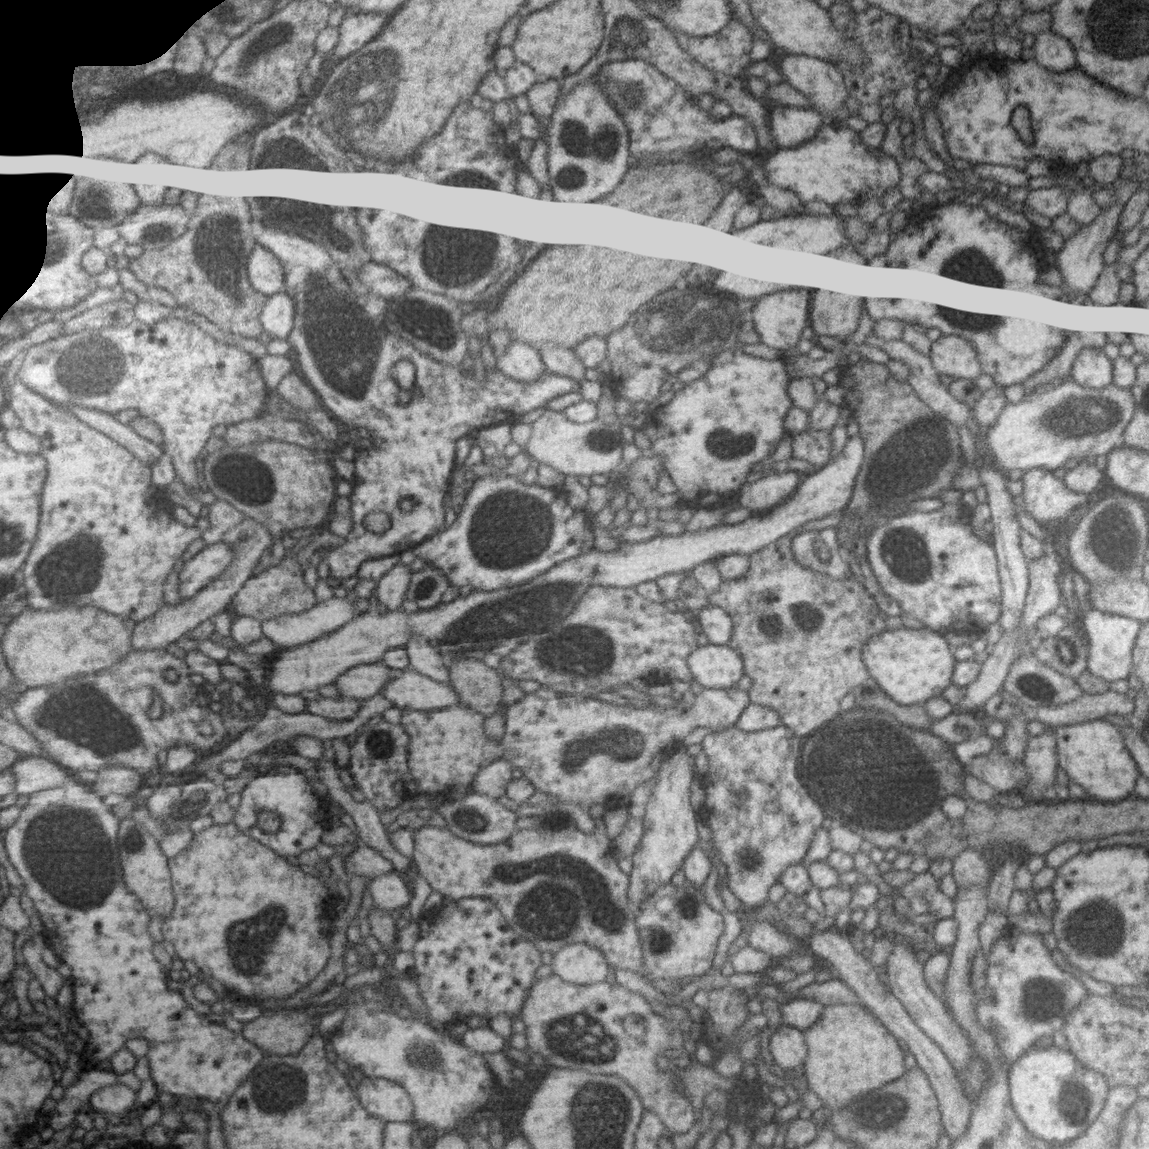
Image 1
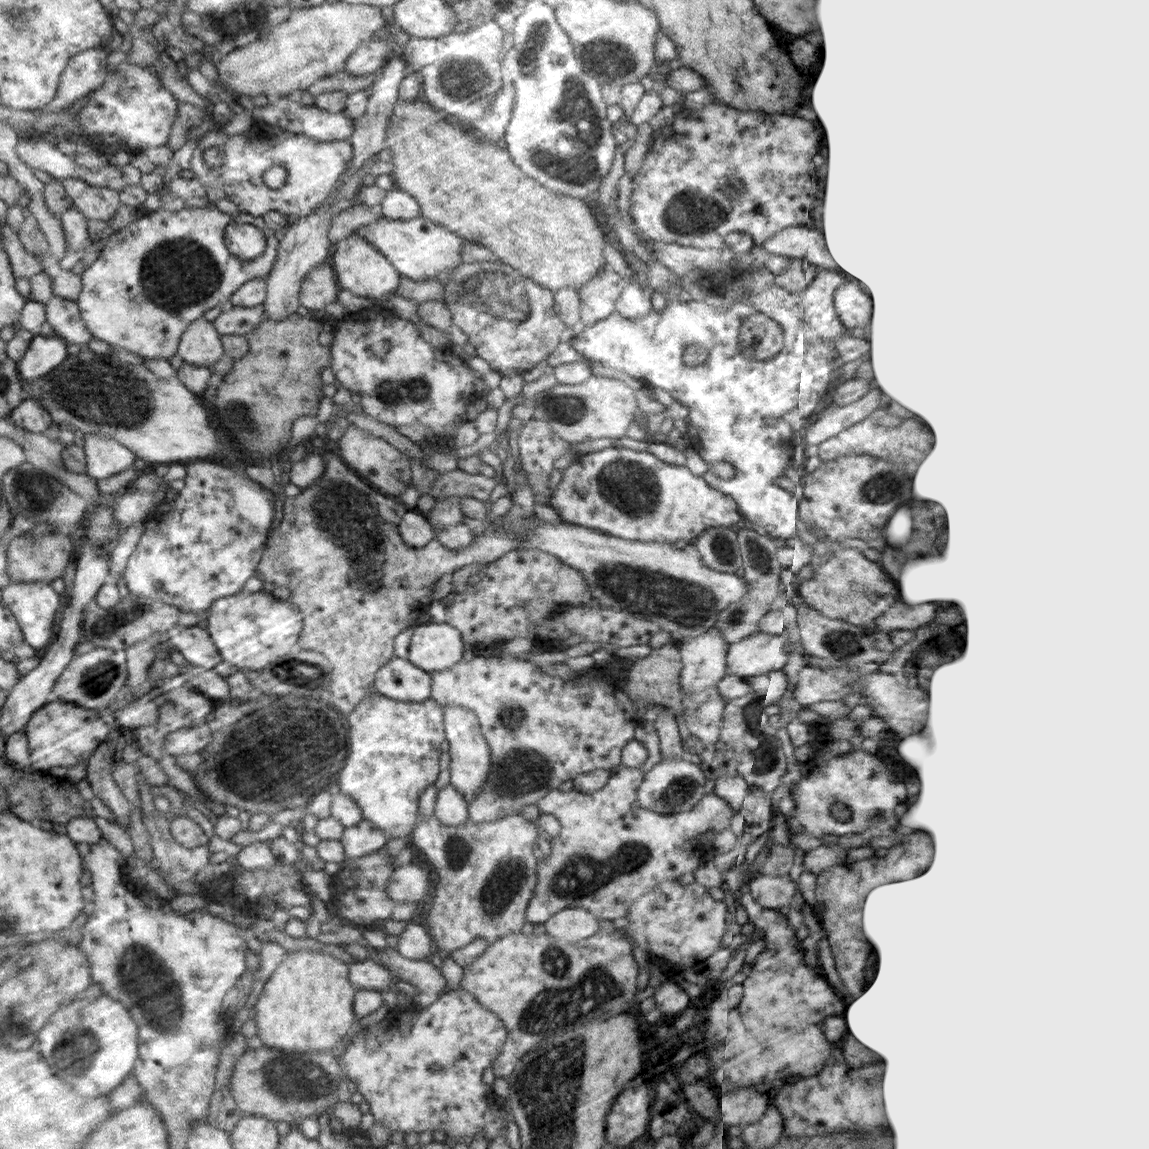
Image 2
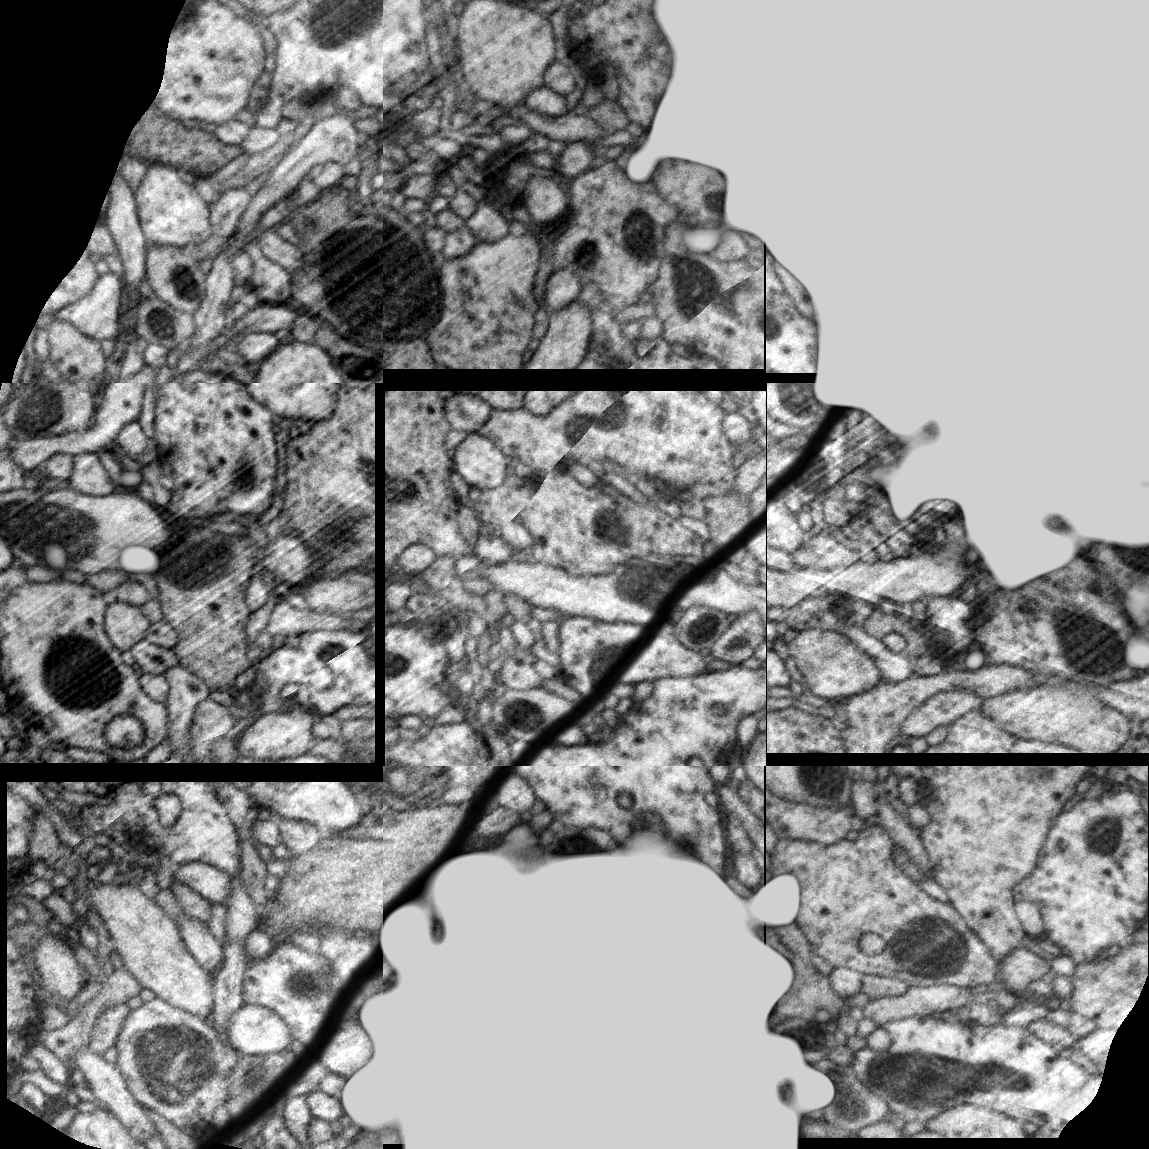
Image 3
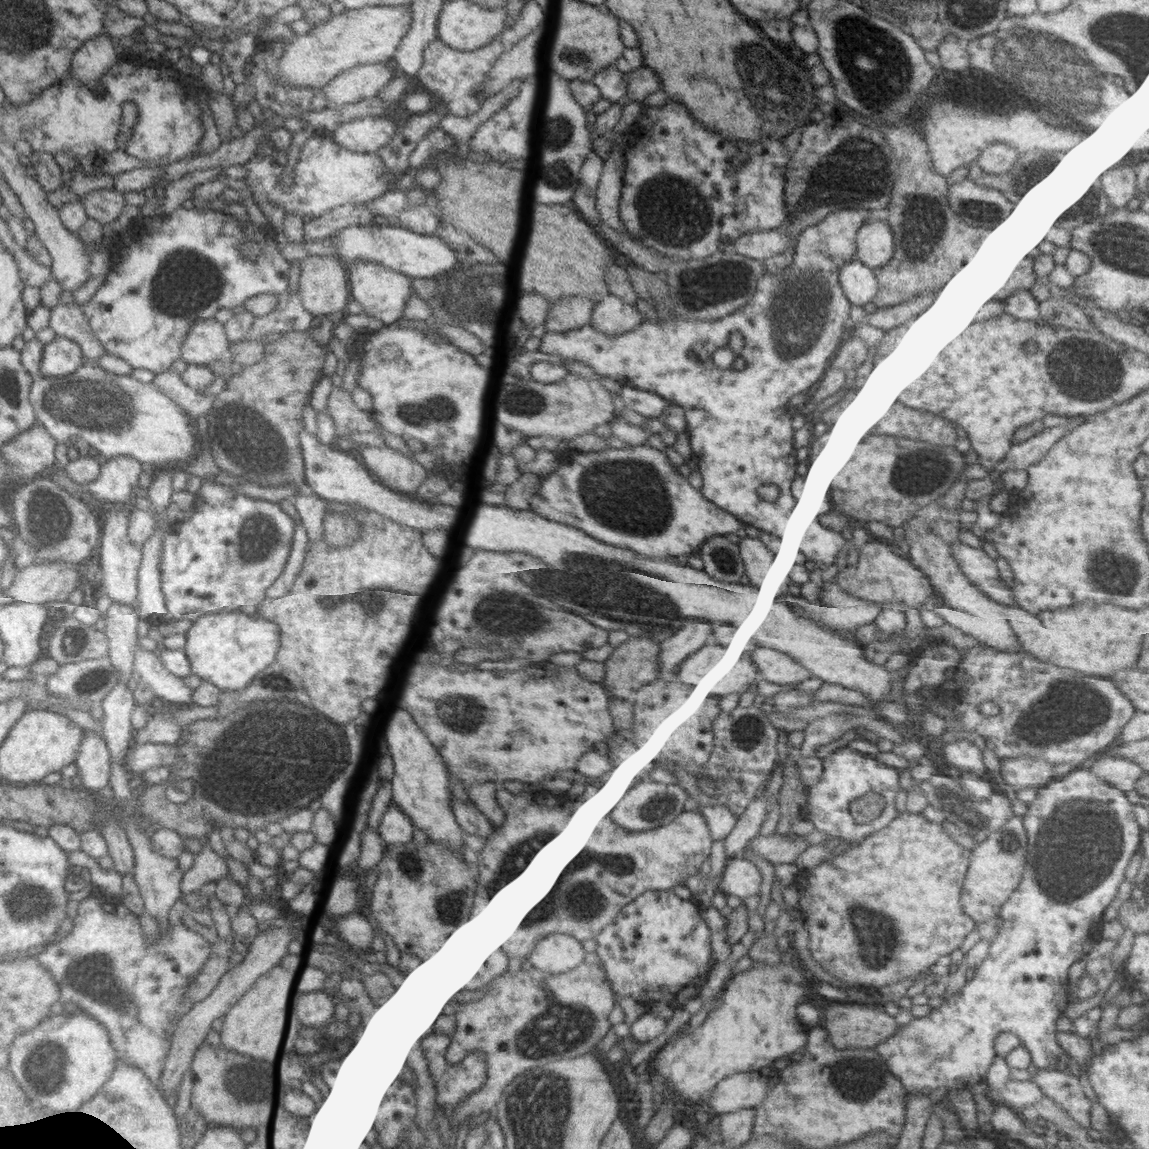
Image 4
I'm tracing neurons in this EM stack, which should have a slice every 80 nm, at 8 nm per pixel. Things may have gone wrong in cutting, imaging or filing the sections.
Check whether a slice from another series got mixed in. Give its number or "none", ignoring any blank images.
none

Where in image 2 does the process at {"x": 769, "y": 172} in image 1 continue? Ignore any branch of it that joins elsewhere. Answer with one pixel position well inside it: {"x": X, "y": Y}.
{"x": 313, "y": 167}

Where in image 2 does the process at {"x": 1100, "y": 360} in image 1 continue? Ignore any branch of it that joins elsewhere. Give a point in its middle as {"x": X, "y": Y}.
{"x": 45, "y": 353}

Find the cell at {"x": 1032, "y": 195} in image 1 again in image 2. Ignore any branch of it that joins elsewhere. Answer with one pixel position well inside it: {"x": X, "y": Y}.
{"x": 96, "y": 203}

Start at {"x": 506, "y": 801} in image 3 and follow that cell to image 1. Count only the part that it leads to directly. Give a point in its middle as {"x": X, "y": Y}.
{"x": 521, "y": 361}

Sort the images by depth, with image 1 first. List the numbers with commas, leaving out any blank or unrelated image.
1, 4, 3, 2

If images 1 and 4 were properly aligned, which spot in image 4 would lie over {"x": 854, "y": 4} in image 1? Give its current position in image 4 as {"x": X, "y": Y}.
{"x": 306, "y": 10}

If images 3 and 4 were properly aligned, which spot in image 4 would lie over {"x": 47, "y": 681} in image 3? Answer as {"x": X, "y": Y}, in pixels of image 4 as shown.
{"x": 158, "y": 263}

